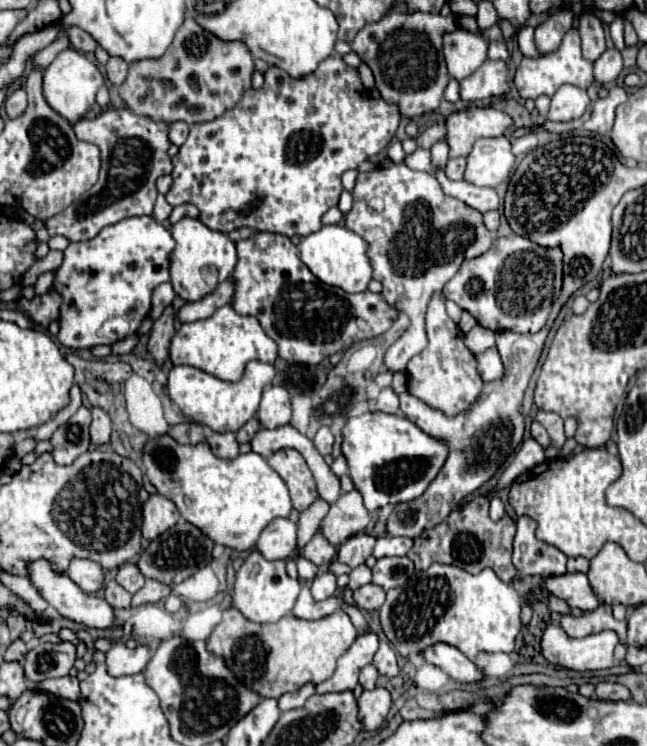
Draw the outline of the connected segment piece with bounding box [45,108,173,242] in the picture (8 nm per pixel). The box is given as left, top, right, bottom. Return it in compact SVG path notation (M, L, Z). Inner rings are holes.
M119 108L107 110L95 118L81 118L73 128L79 140L91 142L101 150L101 172L95 186L91 186L67 210L45 222L47 232L51 236L65 236L71 242L83 242L97 236L101 228L117 224L123 218L149 216L157 198L157 178L171 174L173 170L167 154L171 146L167 138L169 126L145 116L135 116L129 108Z

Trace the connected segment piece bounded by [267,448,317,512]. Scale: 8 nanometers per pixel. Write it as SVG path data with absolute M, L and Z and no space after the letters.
M285 448L275 452L267 462L285 480L291 492L293 508L297 512L303 512L305 508L309 508L311 502L317 498L317 488L315 488L311 470L305 464L305 458L297 450Z

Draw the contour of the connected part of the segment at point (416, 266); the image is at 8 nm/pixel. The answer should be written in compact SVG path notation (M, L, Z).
M389 158L383 160L383 170L377 172L361 172L357 184L353 188L353 208L345 218L345 226L359 236L363 236L369 244L369 258L373 262L373 278L383 284L383 298L393 304L399 312L405 312L411 320L411 326L403 332L403 336L387 350L385 366L391 372L405 370L407 362L419 354L427 346L425 336L425 310L435 292L441 292L443 286L453 278L465 258L475 258L485 254L493 236L483 224L483 214L475 208L469 208L465 202L447 196L441 190L437 178L429 172L415 172L405 164L393 164Z

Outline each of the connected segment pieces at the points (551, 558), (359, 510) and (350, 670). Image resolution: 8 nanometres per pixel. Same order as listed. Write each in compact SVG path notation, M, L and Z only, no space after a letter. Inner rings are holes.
M529 516L517 518L517 534L513 538L513 564L521 574L529 572L565 572L567 556L551 544L535 538L537 522Z
M357 490L341 494L341 498L329 508L327 516L321 522L325 538L341 546L347 538L365 530L369 524L369 512L363 506L363 498Z
M367 628L363 634L355 638L351 648L337 660L335 674L329 680L317 684L317 692L327 694L327 692L353 690L357 686L357 676L361 668L373 660L377 648L379 648L377 634L371 628Z

